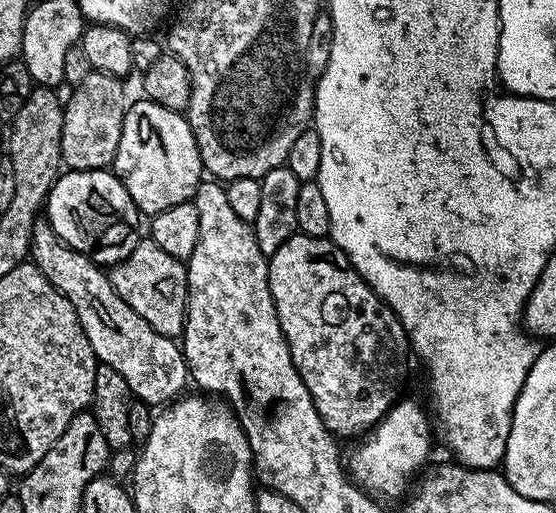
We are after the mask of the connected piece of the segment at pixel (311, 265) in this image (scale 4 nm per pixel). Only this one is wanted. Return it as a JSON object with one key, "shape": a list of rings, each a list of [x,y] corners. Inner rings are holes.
{"shape":[[[292,235],[290,241],[269,258],[268,280],[290,357],[322,421],[337,437],[367,436],[396,406],[401,398],[400,390],[408,379],[410,344],[400,319],[372,292],[371,285],[357,273],[347,253],[328,237]]]}

